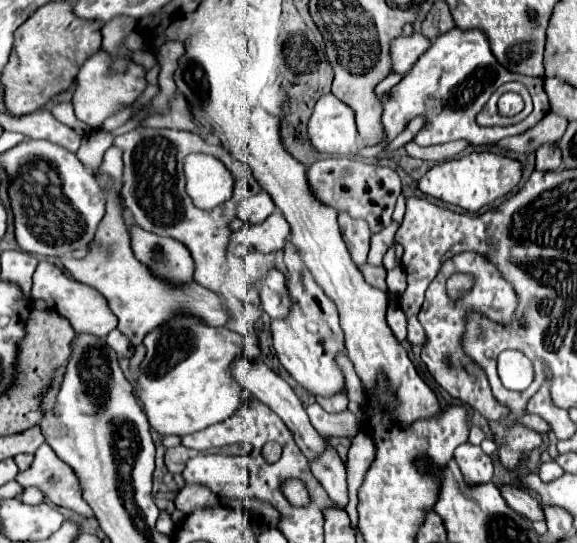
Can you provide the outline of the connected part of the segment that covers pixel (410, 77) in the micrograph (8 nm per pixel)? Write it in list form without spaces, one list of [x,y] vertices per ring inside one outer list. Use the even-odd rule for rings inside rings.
[[[452,28],[450,32],[438,36],[430,48],[416,60],[416,64],[410,68],[410,72],[402,74],[402,80],[380,98],[382,102],[382,126],[384,126],[384,142],[394,140],[400,132],[404,132],[414,118],[424,118],[424,126],[414,136],[414,142],[418,146],[432,146],[432,144],[444,144],[458,138],[466,138],[470,144],[494,144],[500,138],[522,134],[528,128],[532,128],[536,122],[542,120],[542,116],[548,112],[548,96],[542,86],[542,78],[528,78],[522,74],[512,74],[506,68],[502,68],[496,58],[490,52],[488,38],[480,30],[460,30]],[[504,82],[522,82],[534,102],[534,110],[530,118],[526,118],[524,124],[514,126],[478,126],[476,114],[484,108],[488,102],[492,90],[502,86]]]

